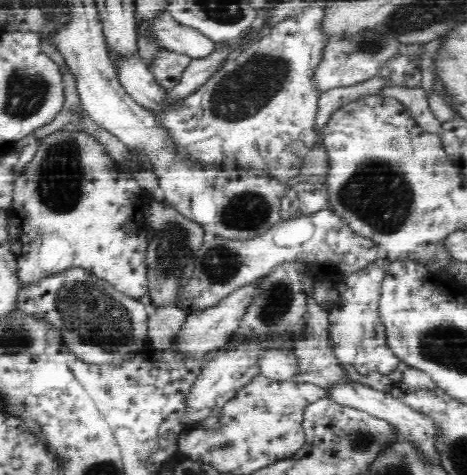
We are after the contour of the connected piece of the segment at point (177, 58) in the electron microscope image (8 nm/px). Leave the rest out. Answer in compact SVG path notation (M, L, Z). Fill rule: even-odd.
M164 50L153 68L154 78L164 88L173 89L181 83L184 71L192 62L193 58L188 55Z

